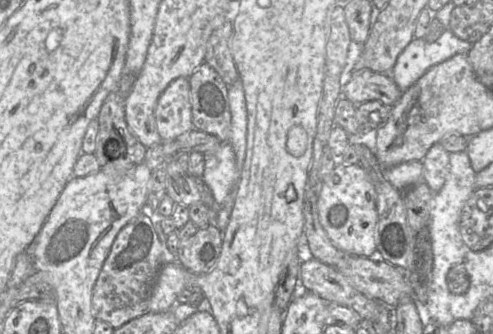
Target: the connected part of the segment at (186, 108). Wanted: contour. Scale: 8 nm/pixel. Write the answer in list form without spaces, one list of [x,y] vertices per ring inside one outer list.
[[[188,78],[170,82],[157,101],[154,116],[163,141],[174,140],[193,128]]]

